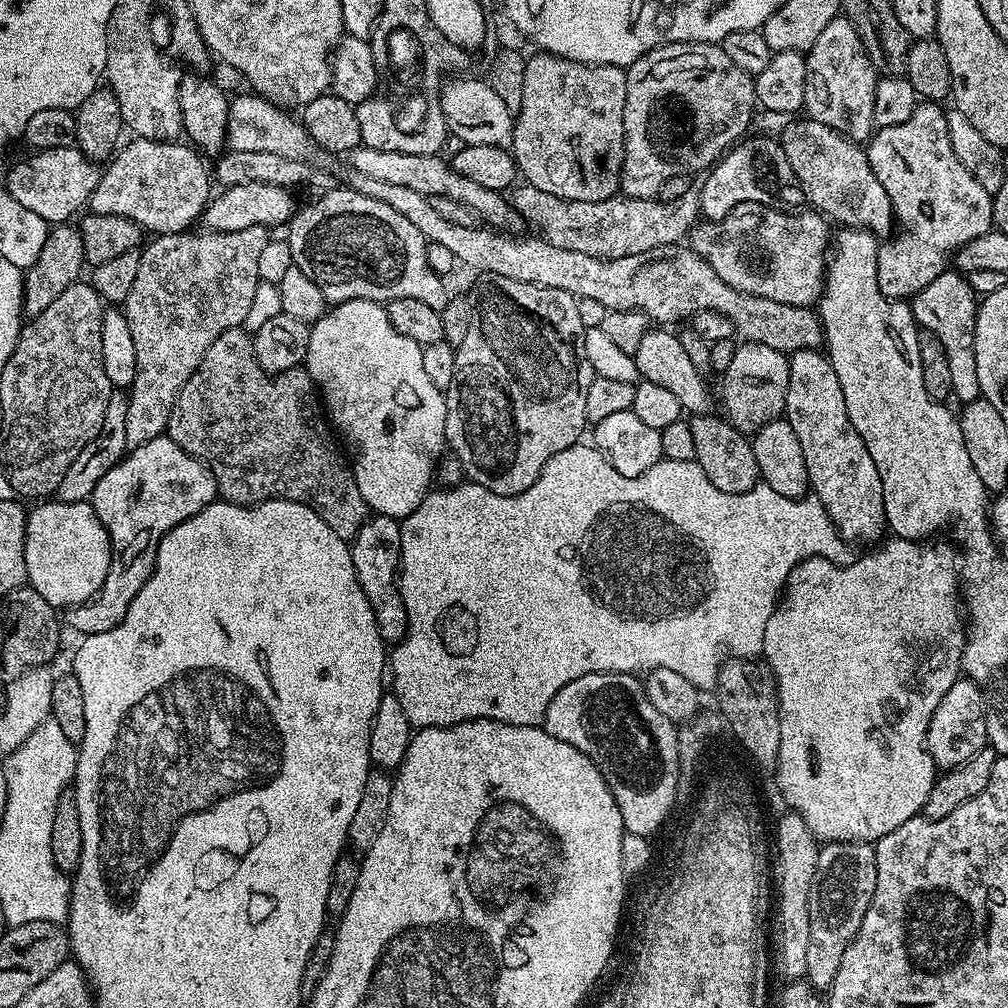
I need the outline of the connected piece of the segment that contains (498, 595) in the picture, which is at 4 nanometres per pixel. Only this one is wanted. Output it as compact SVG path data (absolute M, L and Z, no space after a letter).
M581 442L554 454L554 458L546 462L538 482L522 494L503 496L486 490L486 486L463 482L456 487L445 487L440 492L429 491L422 503L410 515L403 517L398 583L406 606L408 633L390 652L390 688L412 726L417 729L452 728L467 720L497 720L500 724L536 726L543 721L550 702L554 702L554 694L558 694L562 686L574 682L574 678L582 678L582 674L595 672L640 674L653 668L665 668L682 674L682 678L690 678L701 692L713 691L720 665L726 659L725 653L720 653L723 644L727 655L732 658L756 658L763 653L766 622L770 622L770 614L776 608L794 566L812 556L821 556L841 566L851 564L854 559L853 545L840 537L830 514L815 495L805 494L795 500L778 494L778 490L770 490L770 486L763 482L755 484L749 492L723 492L710 482L710 478L706 478L702 466L698 466L695 460L674 462L663 459L650 466L646 474L638 474L638 478L622 478L599 448L588 444Z

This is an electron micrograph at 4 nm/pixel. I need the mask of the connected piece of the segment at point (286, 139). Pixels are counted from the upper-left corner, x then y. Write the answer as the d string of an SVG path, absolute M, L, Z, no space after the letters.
M247 94L233 99L228 105L227 147L231 151L262 151L267 154L280 154L285 158L311 161L318 149L308 137L303 123L292 116L287 116L279 104L265 100L259 94Z

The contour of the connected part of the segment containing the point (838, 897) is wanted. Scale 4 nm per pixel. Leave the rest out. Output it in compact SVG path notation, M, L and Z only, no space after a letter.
M834 840L825 843L818 854L818 866L814 870L814 882L810 882L808 905L810 906L810 946L806 953L806 980L817 990L826 990L842 966L842 954L846 954L849 942L858 934L862 918L874 898L874 886L878 882L876 849L862 840Z

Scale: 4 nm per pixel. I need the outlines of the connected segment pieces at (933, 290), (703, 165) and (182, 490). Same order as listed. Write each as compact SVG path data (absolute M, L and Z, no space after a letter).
M945 270L930 282L917 296L911 297L912 313L917 325L923 331L934 332L946 350L946 362L950 366L950 382L952 396L960 399L961 405L969 404L971 400L981 399L978 386L978 366L974 366L974 326L976 325L976 309L978 307L978 293L968 285L967 275L956 270Z
M661 44L629 64L624 107L624 165L620 192L635 199L650 199L675 175L711 169L747 133L756 103L756 81L738 70L719 44Z
M166 434L131 449L94 486L90 497L92 509L108 531L112 543L112 561L106 582L87 604L67 609L66 624L81 637L102 634L126 618L134 594L152 576L156 547L174 526L186 522L198 510L217 499L216 479L203 460L186 454Z

